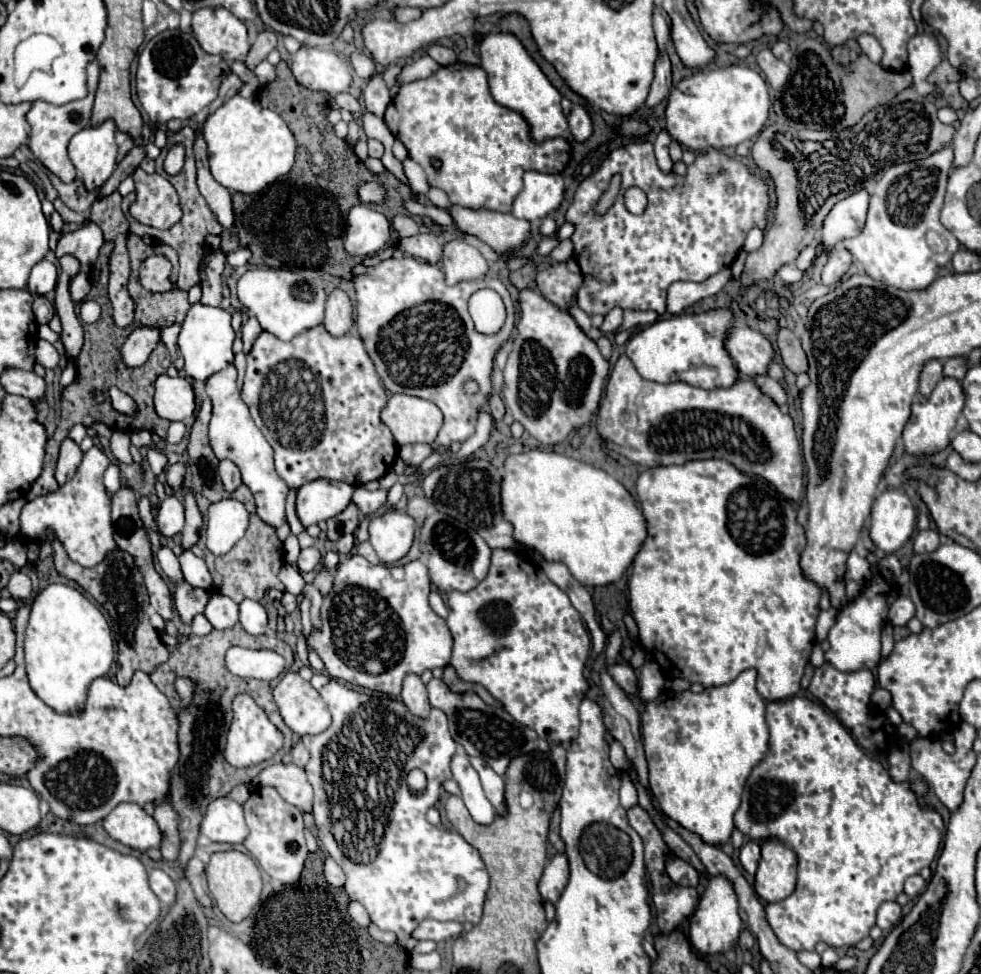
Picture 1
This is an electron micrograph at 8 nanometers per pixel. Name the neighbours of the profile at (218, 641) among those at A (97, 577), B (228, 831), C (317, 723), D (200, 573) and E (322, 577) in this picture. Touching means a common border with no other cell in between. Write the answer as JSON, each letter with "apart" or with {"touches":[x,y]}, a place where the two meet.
{"A":{"touches":[160,663]},"B":{"touches":[210,802]},"C":{"touches":[279,711]},"D":"apart","E":"apart"}

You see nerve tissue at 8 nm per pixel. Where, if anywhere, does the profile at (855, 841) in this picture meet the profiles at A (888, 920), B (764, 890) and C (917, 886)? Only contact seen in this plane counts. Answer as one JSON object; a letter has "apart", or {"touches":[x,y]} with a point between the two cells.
{"A":{"touches":[879,907]},"B":{"touches":[796,866]},"C":{"touches":[906,878]}}

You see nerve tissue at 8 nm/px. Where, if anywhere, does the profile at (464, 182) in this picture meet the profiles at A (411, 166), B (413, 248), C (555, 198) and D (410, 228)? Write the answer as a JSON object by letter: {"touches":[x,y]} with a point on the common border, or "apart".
{"A":{"touches":[422,169]},"B":"apart","C":{"touches":[521,181]},"D":"apart"}

